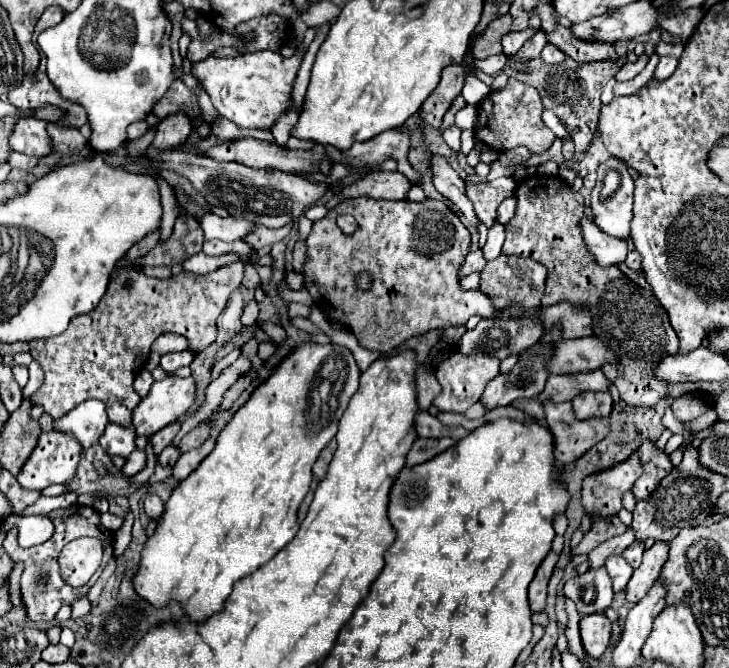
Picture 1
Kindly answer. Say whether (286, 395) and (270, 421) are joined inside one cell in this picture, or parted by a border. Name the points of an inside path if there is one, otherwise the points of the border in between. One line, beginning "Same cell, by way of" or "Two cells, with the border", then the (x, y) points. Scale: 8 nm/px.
Same cell, by way of (271, 421)

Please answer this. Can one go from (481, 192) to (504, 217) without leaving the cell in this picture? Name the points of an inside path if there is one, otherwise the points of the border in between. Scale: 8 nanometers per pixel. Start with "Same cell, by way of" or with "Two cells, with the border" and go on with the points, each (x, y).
Two cells, with the border (496, 220), (496, 212), (498, 206), (507, 197), (515, 196)

